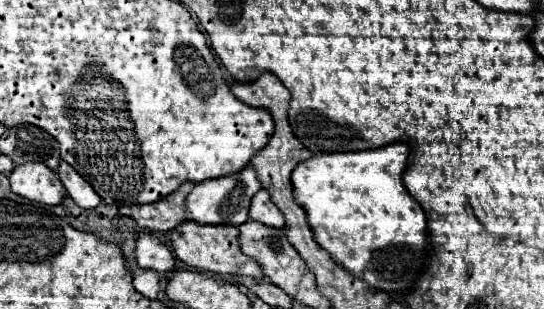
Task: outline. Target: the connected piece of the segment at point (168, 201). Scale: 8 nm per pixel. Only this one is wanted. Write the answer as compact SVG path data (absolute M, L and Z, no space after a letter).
M185 182L167 198L143 204L143 206L123 206L121 216L129 216L137 222L139 228L147 232L171 232L175 226L183 222L185 216L185 196L191 192L193 184Z

